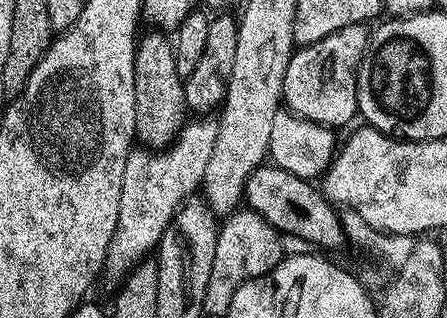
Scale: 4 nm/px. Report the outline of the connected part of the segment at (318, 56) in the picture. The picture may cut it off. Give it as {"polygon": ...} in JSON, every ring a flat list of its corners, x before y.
{"polygon":[[349,24,310,46,300,45,285,68,283,102,286,109,298,118,316,122,322,126,350,127,359,114,357,80,363,53,367,51,369,30,366,25]]}

